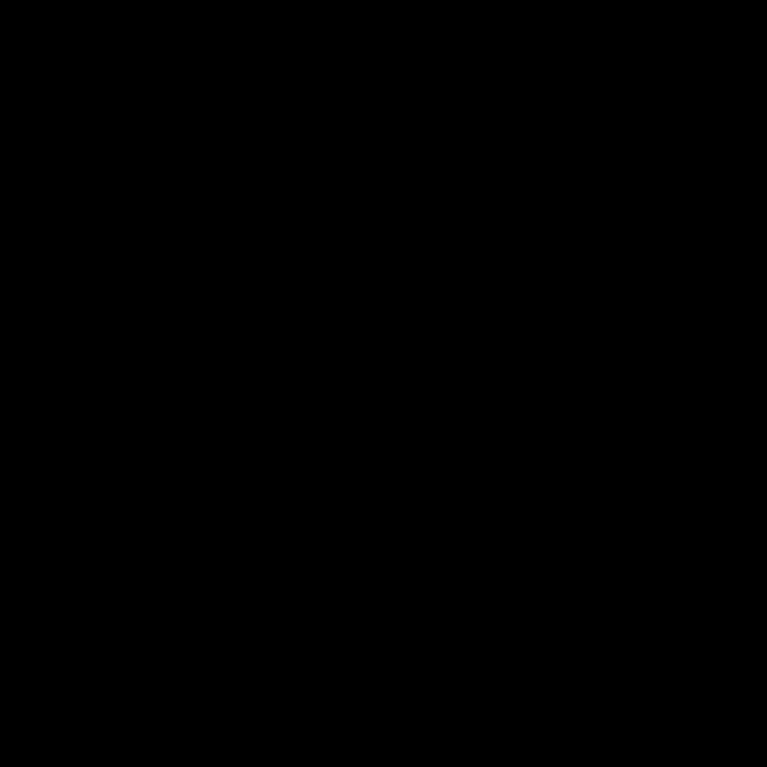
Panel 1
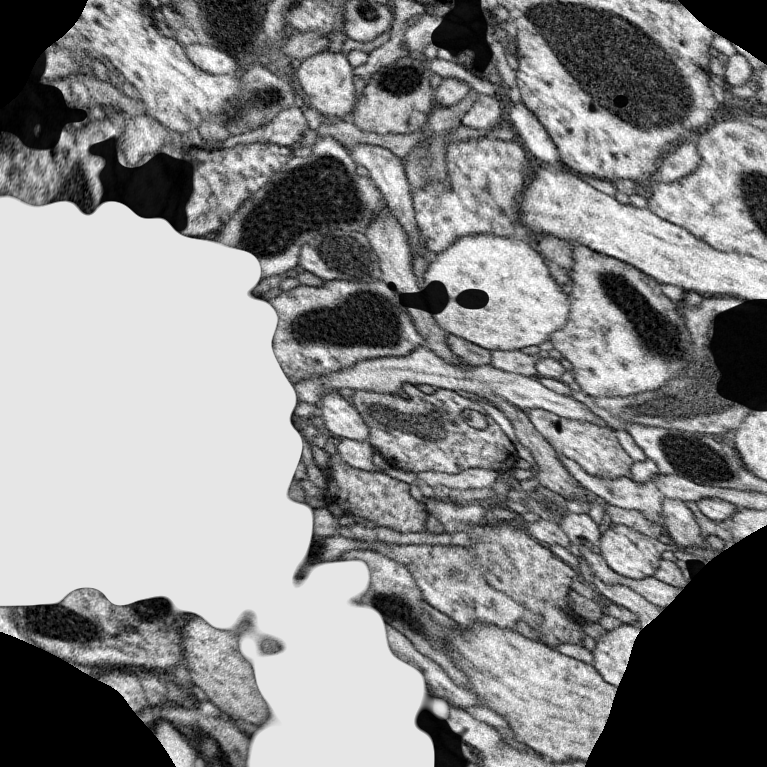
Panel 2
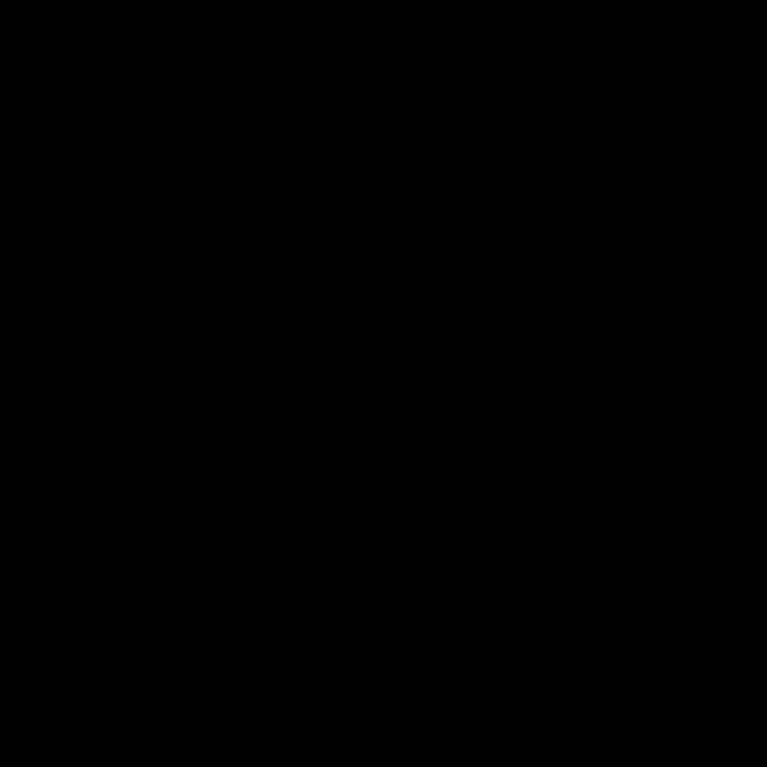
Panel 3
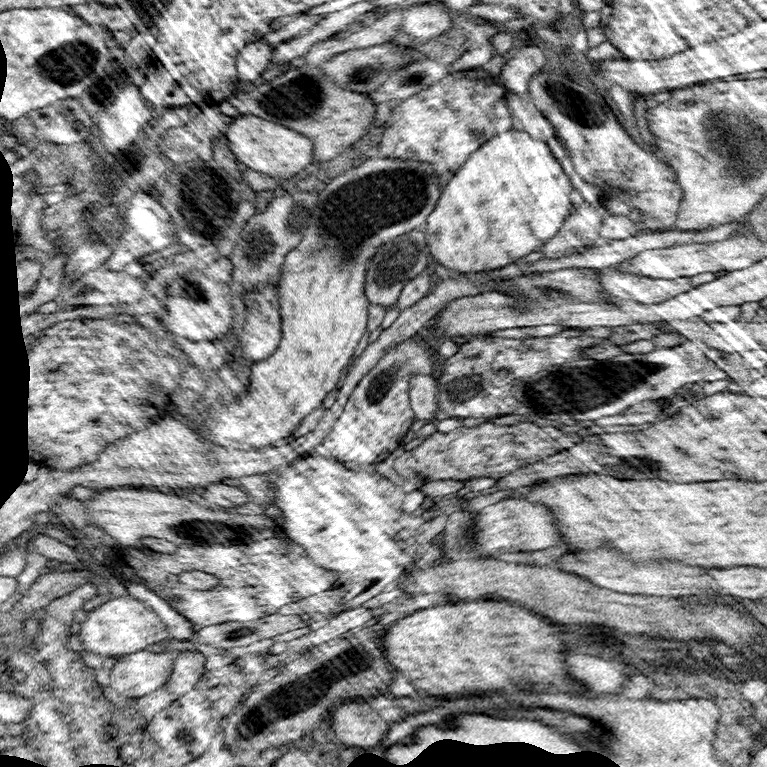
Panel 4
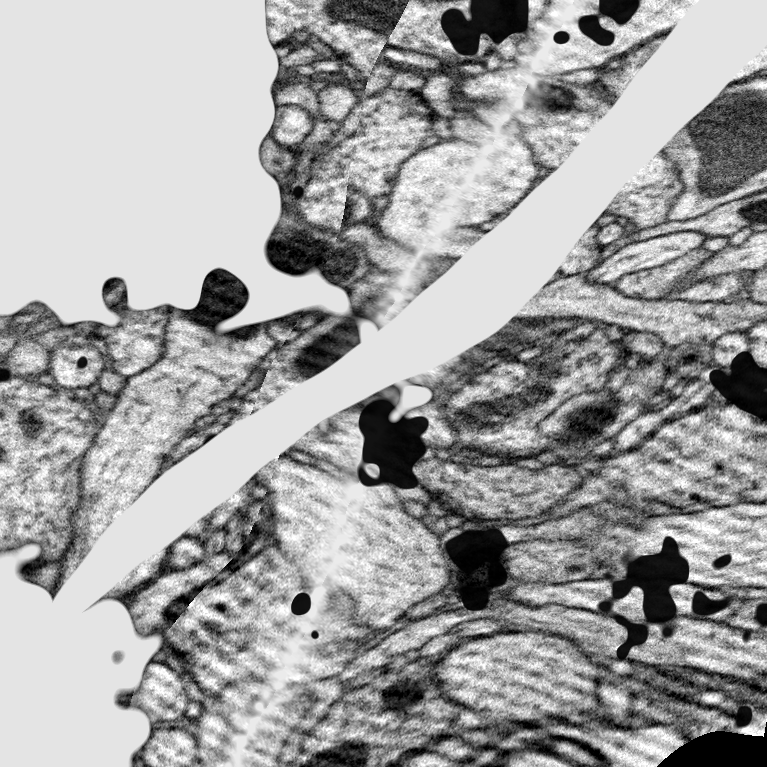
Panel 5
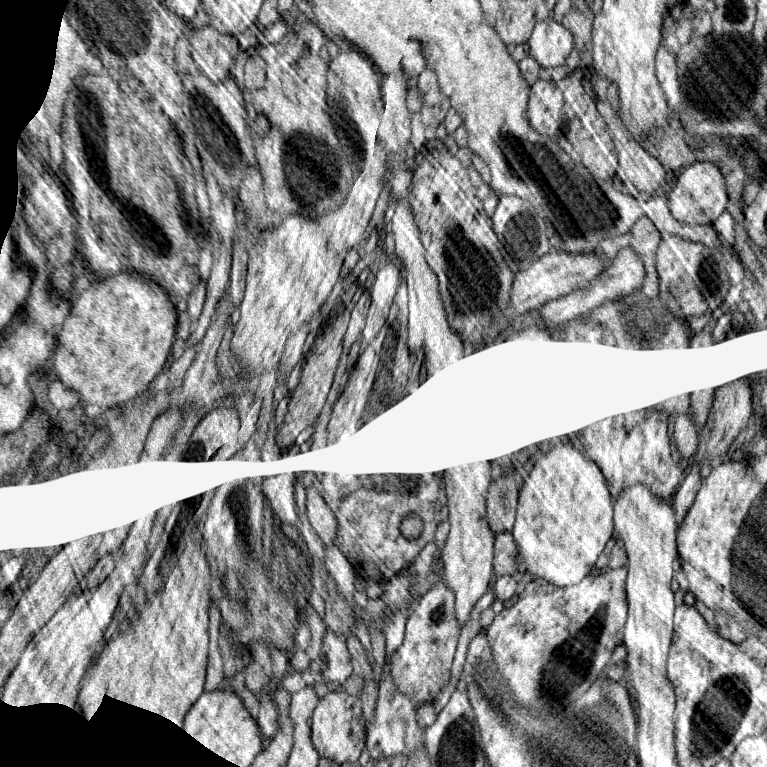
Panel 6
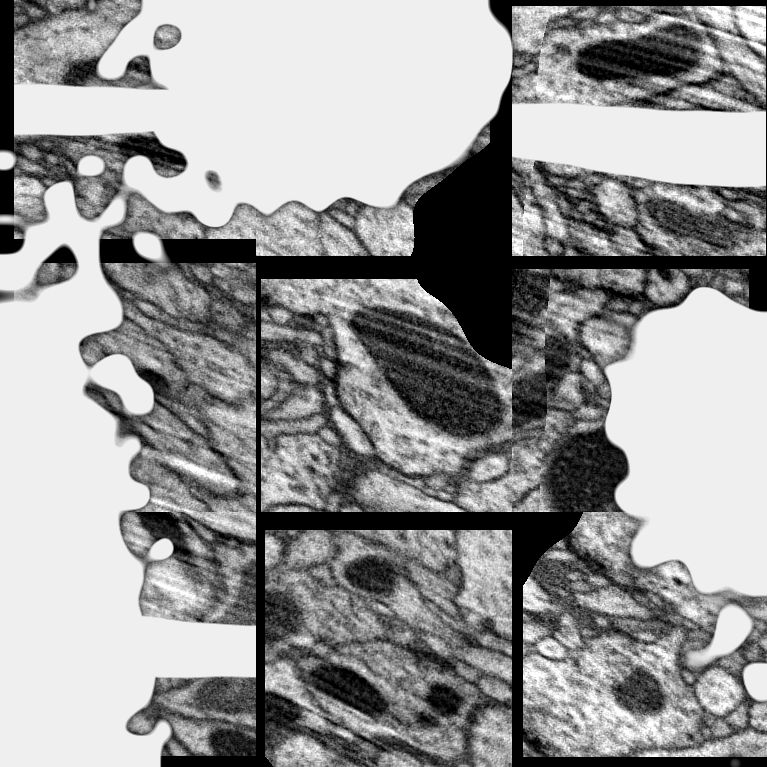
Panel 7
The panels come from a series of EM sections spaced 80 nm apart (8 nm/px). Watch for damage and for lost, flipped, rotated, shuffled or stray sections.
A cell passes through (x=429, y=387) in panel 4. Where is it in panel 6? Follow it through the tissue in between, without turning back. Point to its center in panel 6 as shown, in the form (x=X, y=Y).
(x=385, y=286)

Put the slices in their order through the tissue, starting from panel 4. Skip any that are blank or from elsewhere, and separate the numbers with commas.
4, 5, 7, 2, 6

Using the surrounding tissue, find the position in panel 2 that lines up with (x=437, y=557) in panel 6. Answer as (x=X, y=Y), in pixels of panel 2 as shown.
(x=502, y=409)

